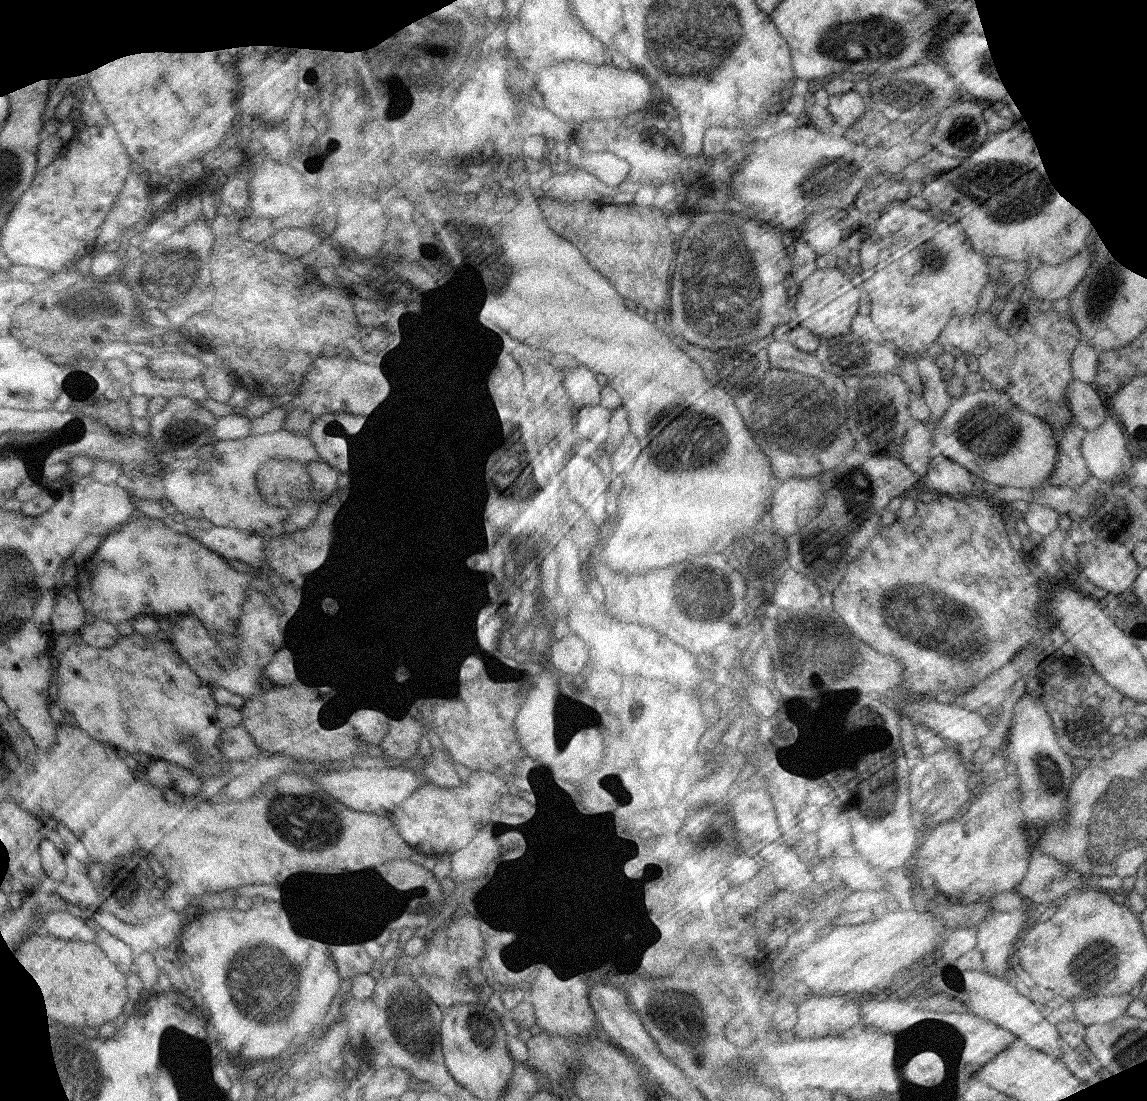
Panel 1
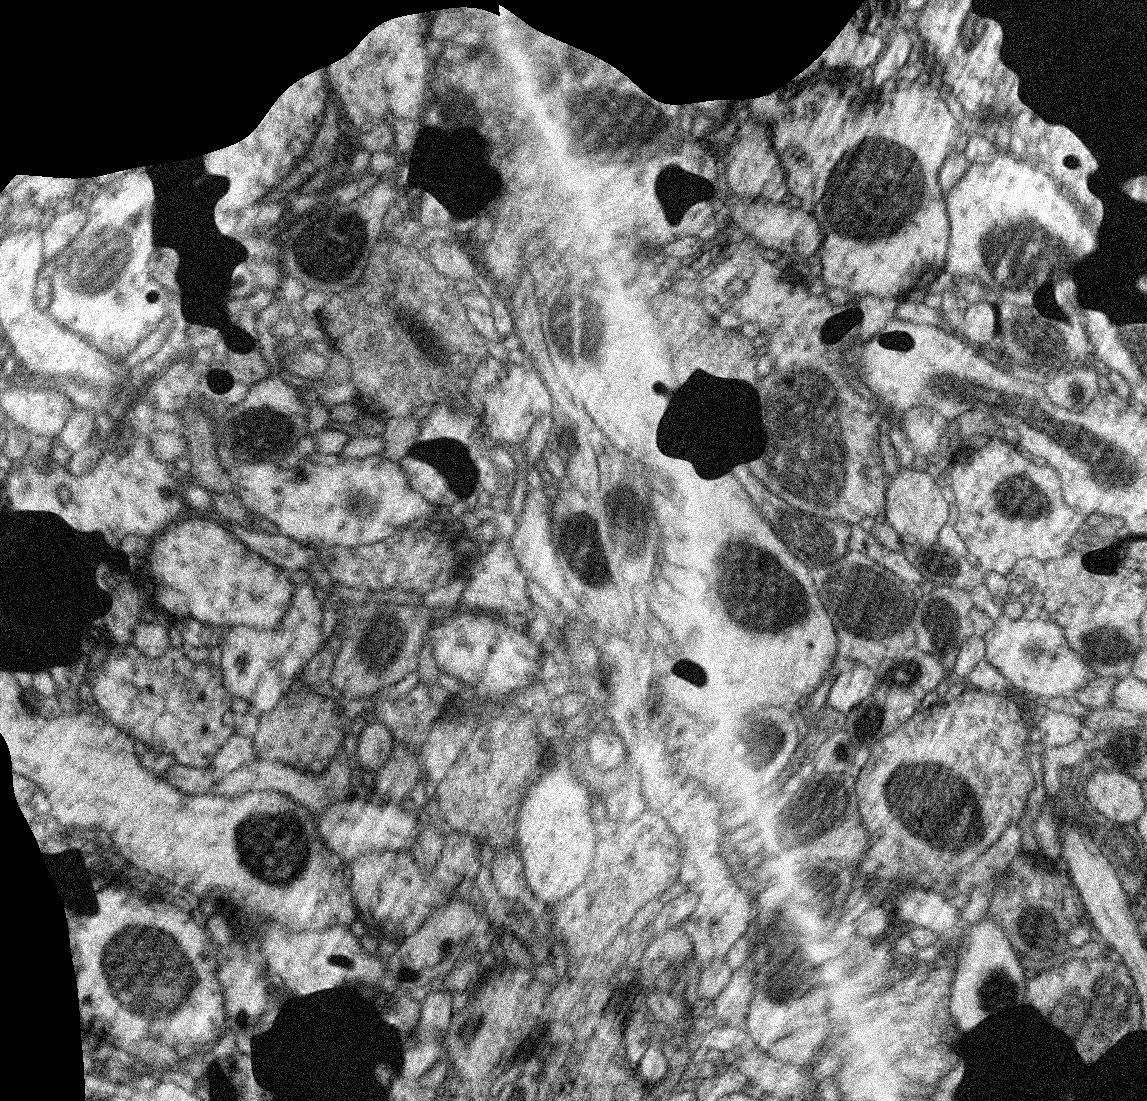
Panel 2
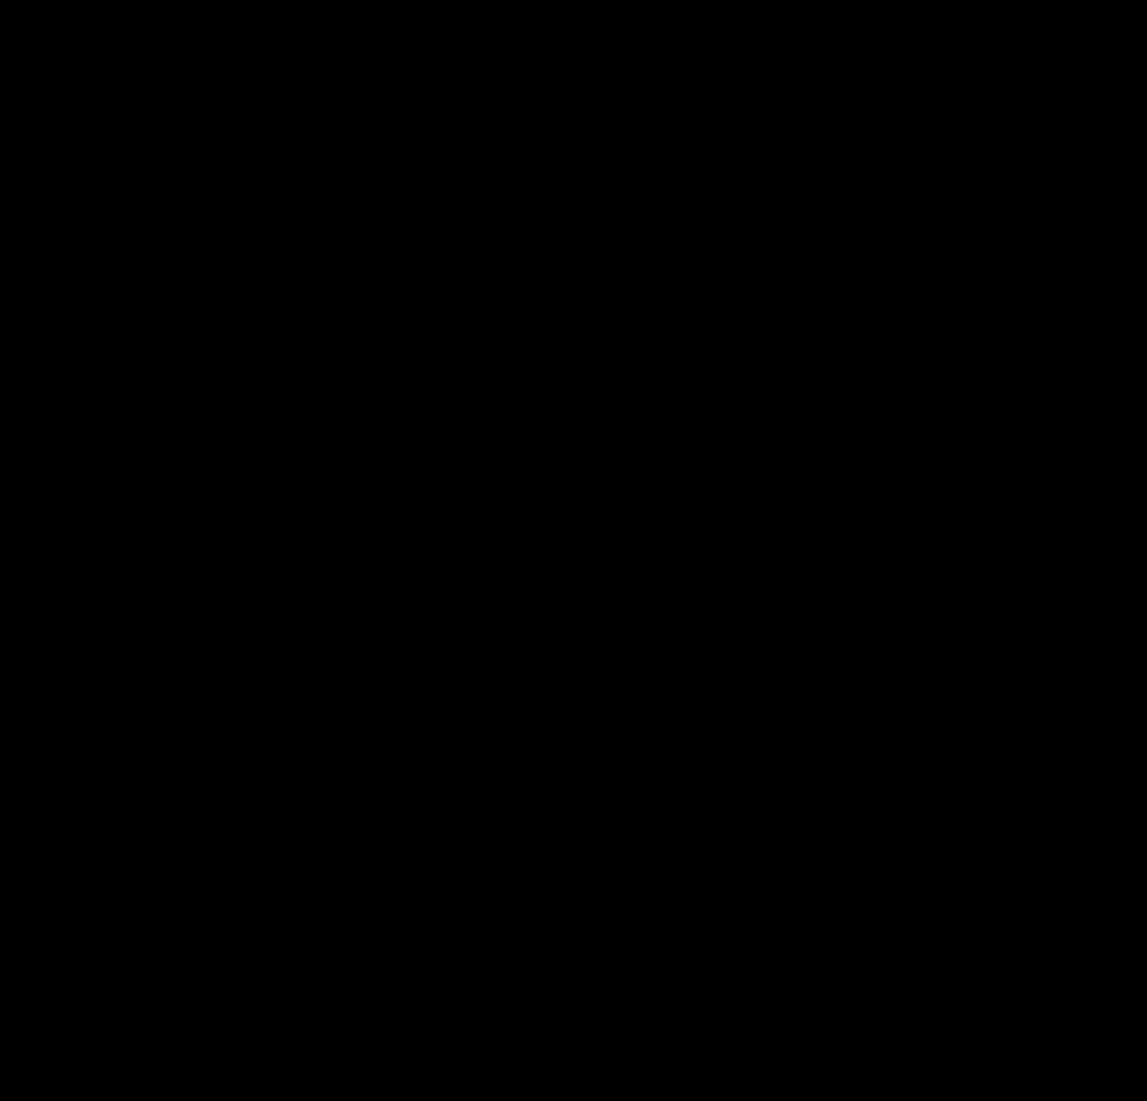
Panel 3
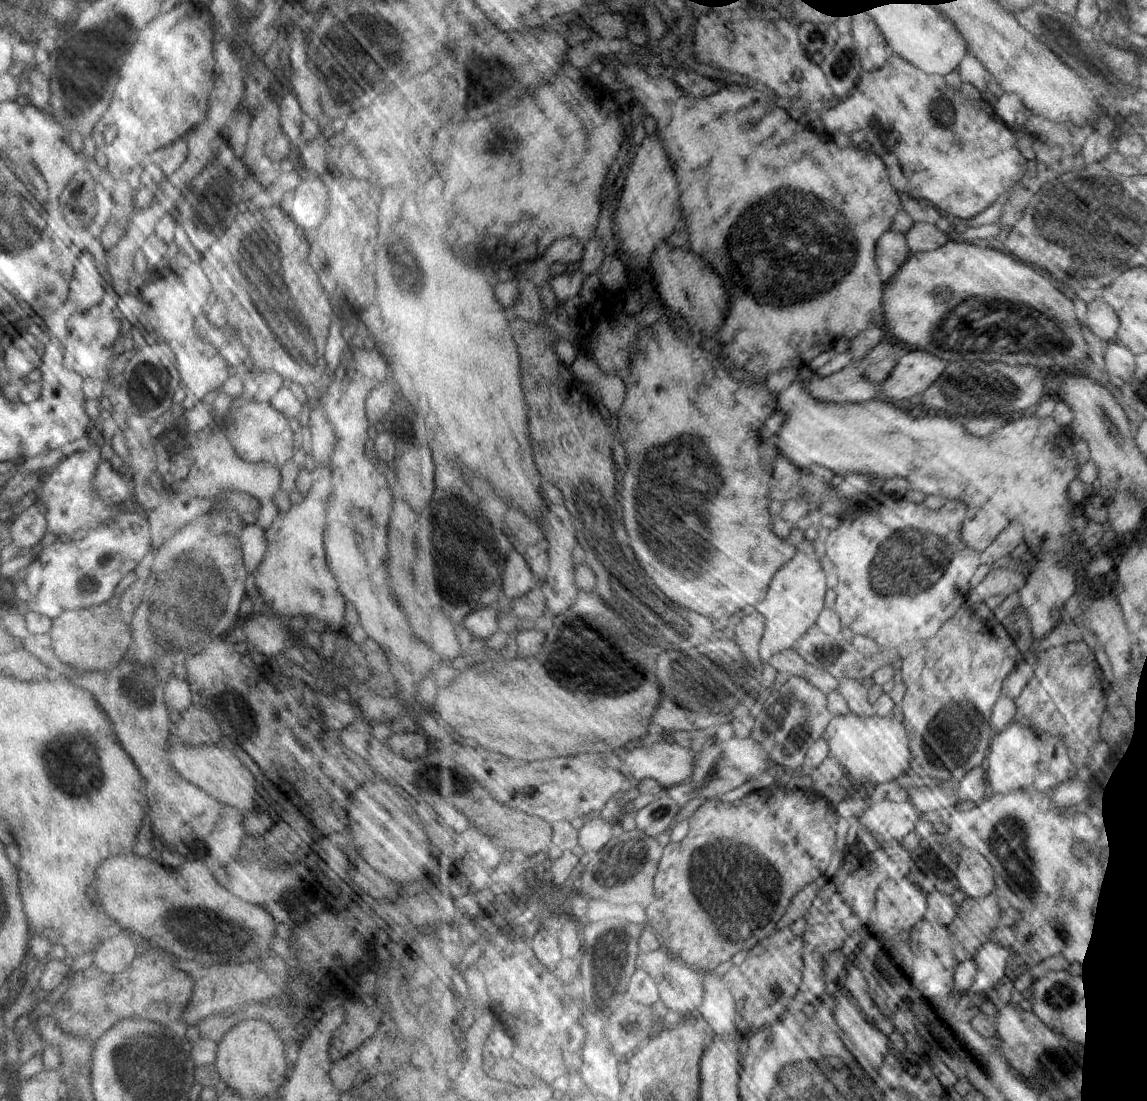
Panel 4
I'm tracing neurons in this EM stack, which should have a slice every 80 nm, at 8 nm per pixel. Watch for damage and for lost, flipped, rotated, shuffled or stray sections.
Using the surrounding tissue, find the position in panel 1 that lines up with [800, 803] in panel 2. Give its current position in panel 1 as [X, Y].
[789, 645]

